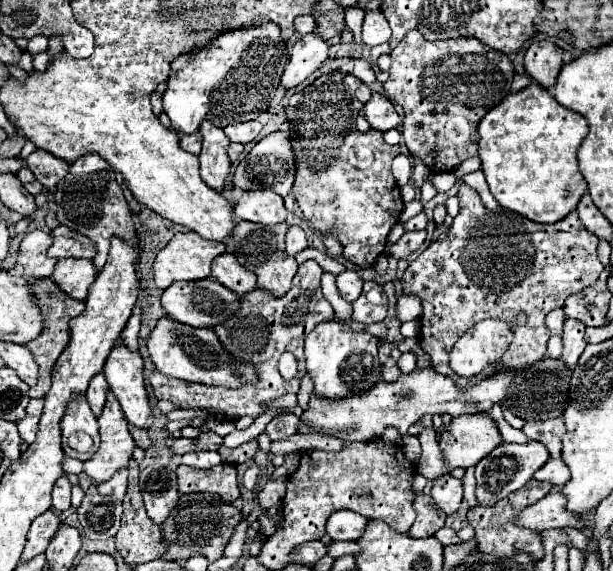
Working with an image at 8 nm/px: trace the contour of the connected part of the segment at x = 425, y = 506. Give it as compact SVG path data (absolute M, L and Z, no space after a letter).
M418 493L416 501L414 501L414 509L418 513L412 529L410 529L410 535L414 539L426 539L426 537L432 537L438 529L444 527L444 521L446 521L446 513L442 513L442 509L438 509L434 505L434 499L432 495L426 495L426 493Z

